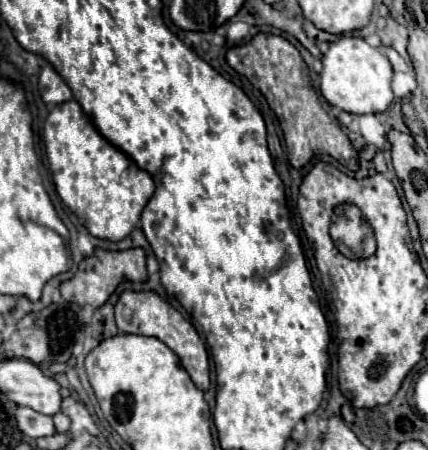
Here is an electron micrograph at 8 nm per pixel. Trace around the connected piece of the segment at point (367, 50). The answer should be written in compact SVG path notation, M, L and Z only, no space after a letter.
M340 37L322 57L322 73L320 73L320 93L322 97L342 111L348 113L378 113L386 111L386 107L394 101L394 93L390 87L392 81L392 65L384 53L370 47L360 37Z

